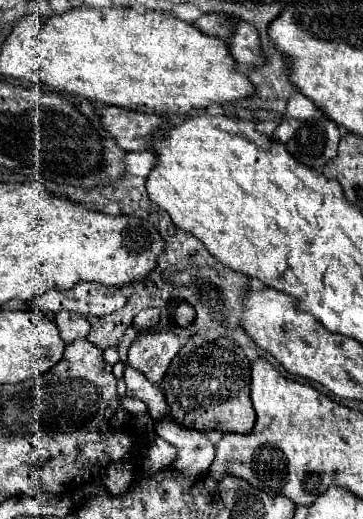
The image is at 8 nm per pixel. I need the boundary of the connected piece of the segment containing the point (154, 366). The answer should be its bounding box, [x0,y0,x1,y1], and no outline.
[128,332,182,384]

